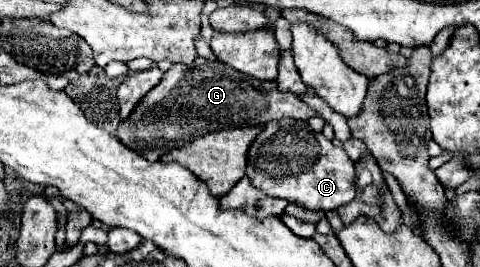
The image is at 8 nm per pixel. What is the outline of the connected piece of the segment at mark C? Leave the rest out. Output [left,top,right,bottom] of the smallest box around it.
[245,121,355,211]

